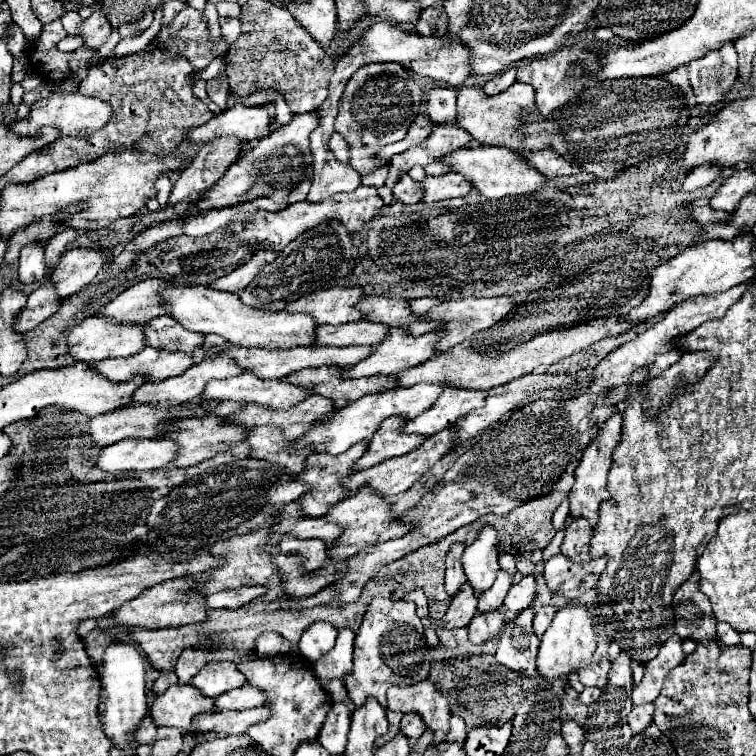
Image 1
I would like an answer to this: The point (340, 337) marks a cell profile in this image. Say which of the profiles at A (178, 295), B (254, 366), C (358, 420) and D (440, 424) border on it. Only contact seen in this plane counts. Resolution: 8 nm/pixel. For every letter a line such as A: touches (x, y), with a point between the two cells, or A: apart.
A: touches (315, 334)
B: touches (344, 346)
C: apart
D: apart

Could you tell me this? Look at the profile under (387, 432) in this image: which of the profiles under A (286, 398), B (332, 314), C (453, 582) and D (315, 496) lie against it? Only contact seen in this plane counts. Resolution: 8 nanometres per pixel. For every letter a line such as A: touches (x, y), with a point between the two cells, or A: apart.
A: apart
B: apart
C: apart
D: touches (360, 456)

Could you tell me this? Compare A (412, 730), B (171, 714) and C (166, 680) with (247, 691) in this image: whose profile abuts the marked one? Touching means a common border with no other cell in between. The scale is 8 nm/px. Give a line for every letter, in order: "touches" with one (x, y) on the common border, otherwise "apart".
A: apart
B: touches (215, 705)
C: apart

